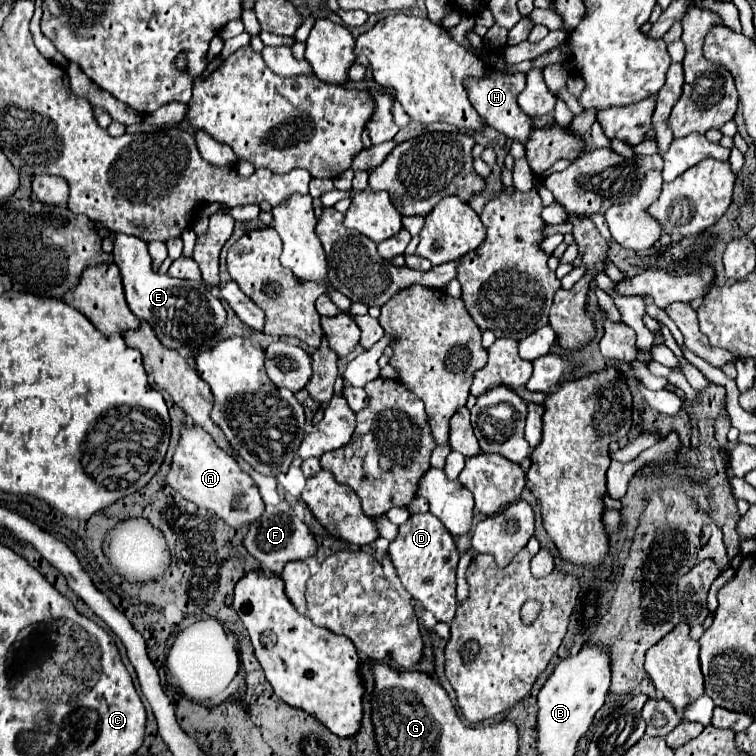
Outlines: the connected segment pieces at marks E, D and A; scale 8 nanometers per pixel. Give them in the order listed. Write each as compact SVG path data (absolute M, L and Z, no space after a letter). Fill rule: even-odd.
M117 234L113 246L115 264L121 270L123 288L131 312L151 324L155 336L165 348L177 350L197 350L207 338L213 338L219 328L227 322L227 312L217 296L213 296L205 284L193 280L179 280L167 274L157 274L151 268L151 256L147 252L147 242L137 240L137 236Z
M411 514L405 524L399 526L397 538L389 546L389 558L401 578L405 590L423 604L425 610L433 612L437 622L449 624L455 616L457 596L455 596L455 572L459 562L459 552L453 536L447 528L431 514Z
M199 426L181 428L181 440L175 450L167 480L183 498L215 512L233 528L249 528L249 524L259 520L259 516L265 510L263 498L259 496L253 478L247 472L243 472L237 460L229 456L223 448L219 448L215 440Z

